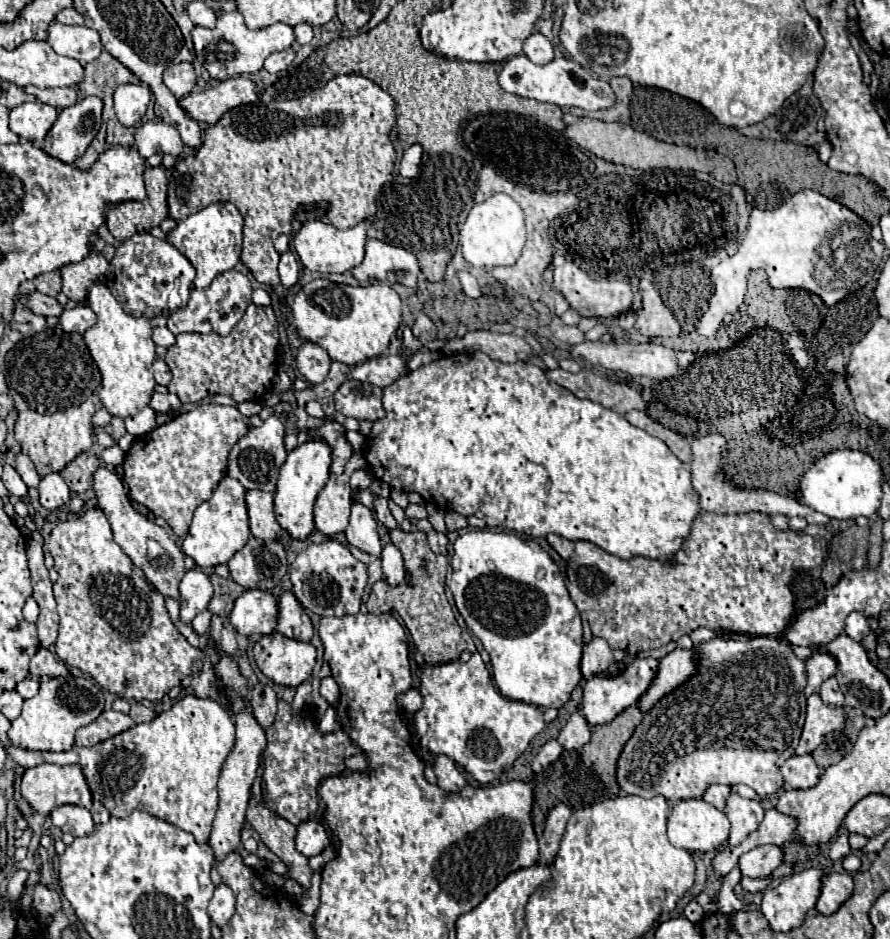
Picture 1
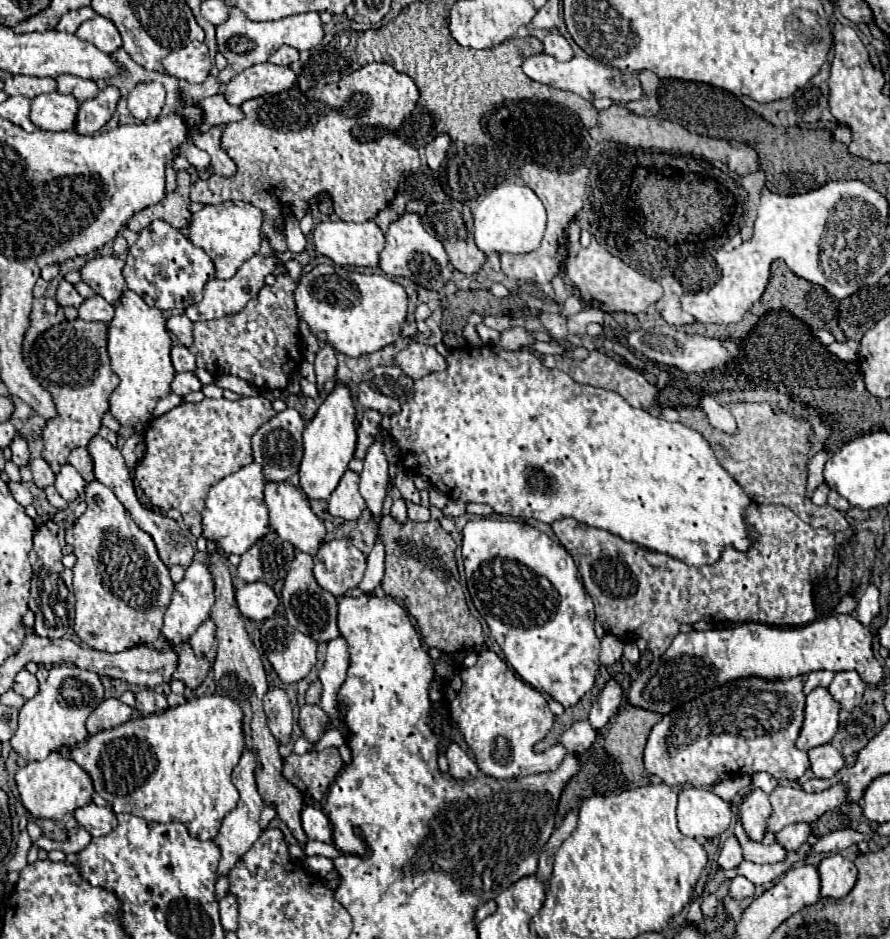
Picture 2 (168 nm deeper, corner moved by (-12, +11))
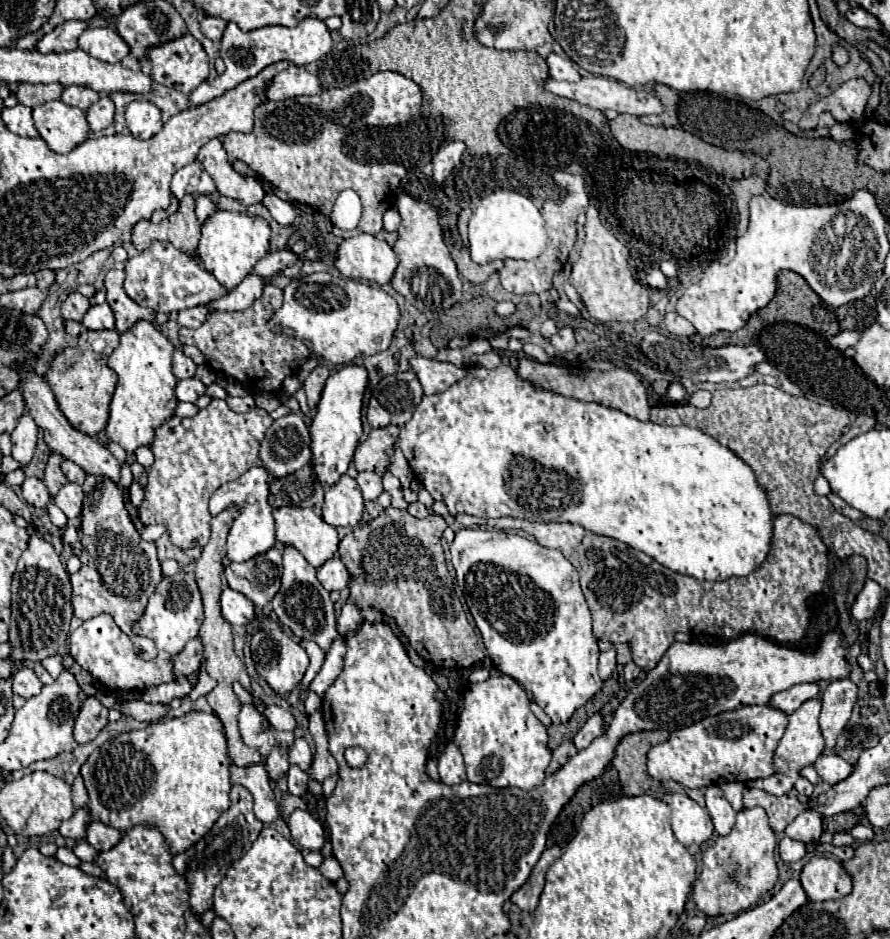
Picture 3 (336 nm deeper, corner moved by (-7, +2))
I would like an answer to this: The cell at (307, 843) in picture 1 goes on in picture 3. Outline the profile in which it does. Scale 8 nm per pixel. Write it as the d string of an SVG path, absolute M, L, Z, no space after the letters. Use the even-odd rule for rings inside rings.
M295 810L289 820L287 826L291 830L293 840L307 850L321 850L325 846L325 828L305 810Z

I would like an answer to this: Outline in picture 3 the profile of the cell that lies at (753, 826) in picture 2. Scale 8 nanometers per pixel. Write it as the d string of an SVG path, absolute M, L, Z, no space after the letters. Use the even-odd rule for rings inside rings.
M745 808L737 814L737 822L729 836L717 838L703 852L701 874L693 884L693 900L701 912L711 914L737 914L757 904L777 882L775 852L777 840L767 822L763 808Z

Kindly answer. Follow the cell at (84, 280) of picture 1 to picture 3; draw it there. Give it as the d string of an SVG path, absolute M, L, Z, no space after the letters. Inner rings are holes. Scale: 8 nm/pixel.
M109 270L103 280L103 290L105 290L105 300L111 306L115 320L117 320L117 332L129 330L137 320L151 320L155 318L155 312L149 308L143 308L135 304L123 290L123 270Z

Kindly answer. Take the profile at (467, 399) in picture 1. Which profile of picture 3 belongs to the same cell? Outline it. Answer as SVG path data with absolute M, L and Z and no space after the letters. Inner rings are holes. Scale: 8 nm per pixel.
M501 364L493 370L483 366L467 366L467 374L461 382L455 382L449 386L449 390L443 390L435 396L423 396L421 404L413 412L413 418L401 426L399 432L399 448L403 450L415 478L425 486L425 490L435 498L443 500L449 508L449 512L455 514L473 514L483 518L525 518L529 522L571 522L579 524L581 528L615 538L619 542L625 542L633 550L645 552L665 568L687 574L699 580L727 580L731 576L747 576L755 568L761 566L769 552L769 540L773 530L773 514L769 510L767 498L763 488L757 484L753 470L737 458L729 448L723 448L715 438L703 434L697 428L689 426L661 426L653 422L641 422L637 418L627 416L621 410L607 408L597 402L581 402L577 398L565 398L557 392L537 388L533 382L521 378L517 370L509 364Z

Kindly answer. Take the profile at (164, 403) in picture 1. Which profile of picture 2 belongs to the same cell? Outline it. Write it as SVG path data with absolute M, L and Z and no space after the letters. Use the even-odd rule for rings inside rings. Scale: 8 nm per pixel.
M176 373L174 381L172 381L172 393L176 395L188 395L190 391L200 391L202 383L198 381L198 377L194 373Z

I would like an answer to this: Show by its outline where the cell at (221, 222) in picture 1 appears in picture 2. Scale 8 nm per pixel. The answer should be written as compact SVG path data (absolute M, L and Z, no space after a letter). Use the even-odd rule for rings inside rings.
M244 201L206 205L198 213L194 213L194 219L188 229L190 229L190 241L196 247L200 247L202 251L206 251L210 255L210 259L214 261L216 277L230 279L242 267L244 261L248 261L252 255L256 255L260 251L262 211Z

